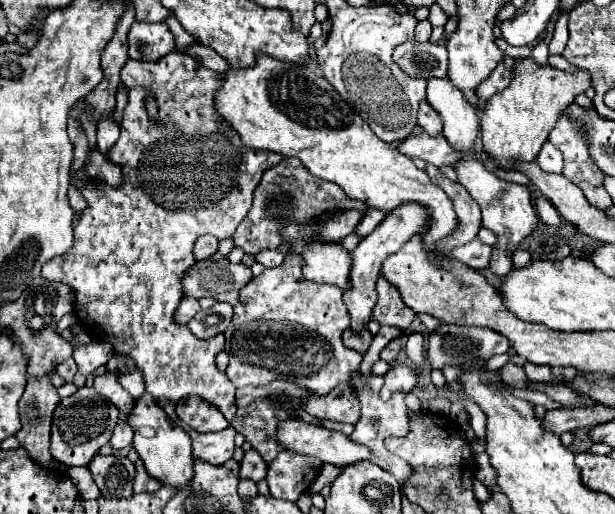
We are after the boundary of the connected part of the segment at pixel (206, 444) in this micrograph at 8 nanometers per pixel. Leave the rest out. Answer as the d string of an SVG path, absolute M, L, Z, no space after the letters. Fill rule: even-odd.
M230 425L218 433L198 433L194 429L184 429L192 439L192 455L194 459L208 461L212 465L222 465L232 459L234 451L234 435L236 429Z

